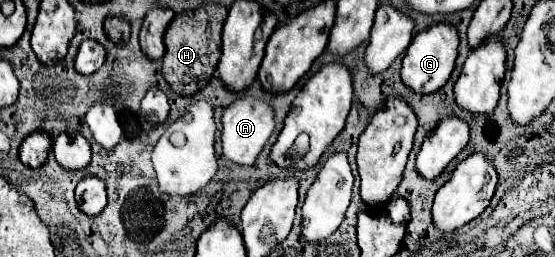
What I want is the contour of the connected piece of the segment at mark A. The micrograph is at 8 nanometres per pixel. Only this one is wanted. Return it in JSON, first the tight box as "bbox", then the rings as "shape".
{"bbox":[222,95,274,165],"shape":[[[250,95],[236,99],[222,115],[222,153],[228,161],[238,165],[254,165],[258,153],[274,131],[274,111],[268,103]]]}

